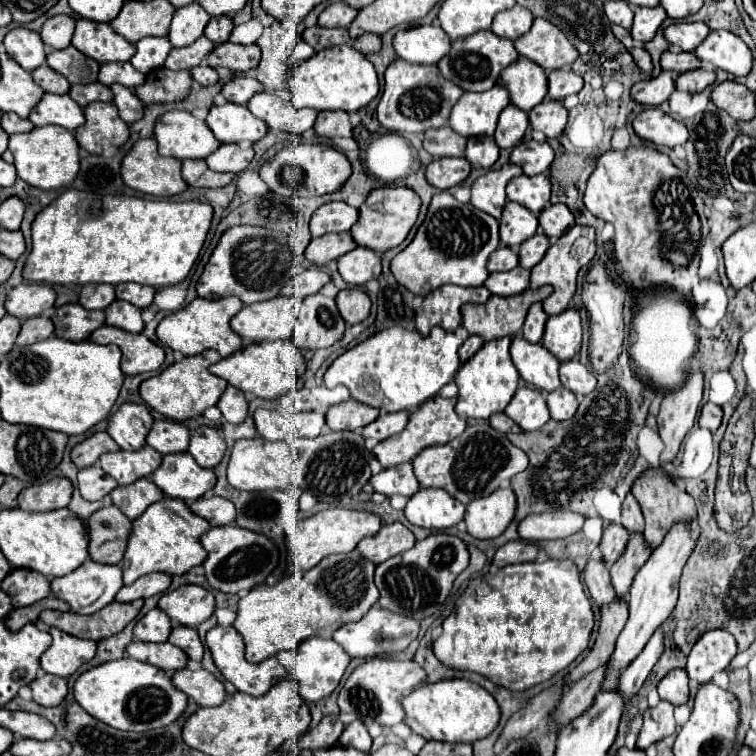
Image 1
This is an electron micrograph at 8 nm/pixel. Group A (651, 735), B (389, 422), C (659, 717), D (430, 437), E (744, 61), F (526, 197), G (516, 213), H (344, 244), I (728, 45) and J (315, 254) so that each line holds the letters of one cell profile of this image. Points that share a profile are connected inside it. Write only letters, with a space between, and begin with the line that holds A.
A C
B
D
E I
F
G
H J

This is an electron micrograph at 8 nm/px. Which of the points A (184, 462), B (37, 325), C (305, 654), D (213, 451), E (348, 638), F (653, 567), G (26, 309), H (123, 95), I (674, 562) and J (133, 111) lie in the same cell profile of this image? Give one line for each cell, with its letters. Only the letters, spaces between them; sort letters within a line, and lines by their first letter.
A
B
C
D
E
F I
G
H J

